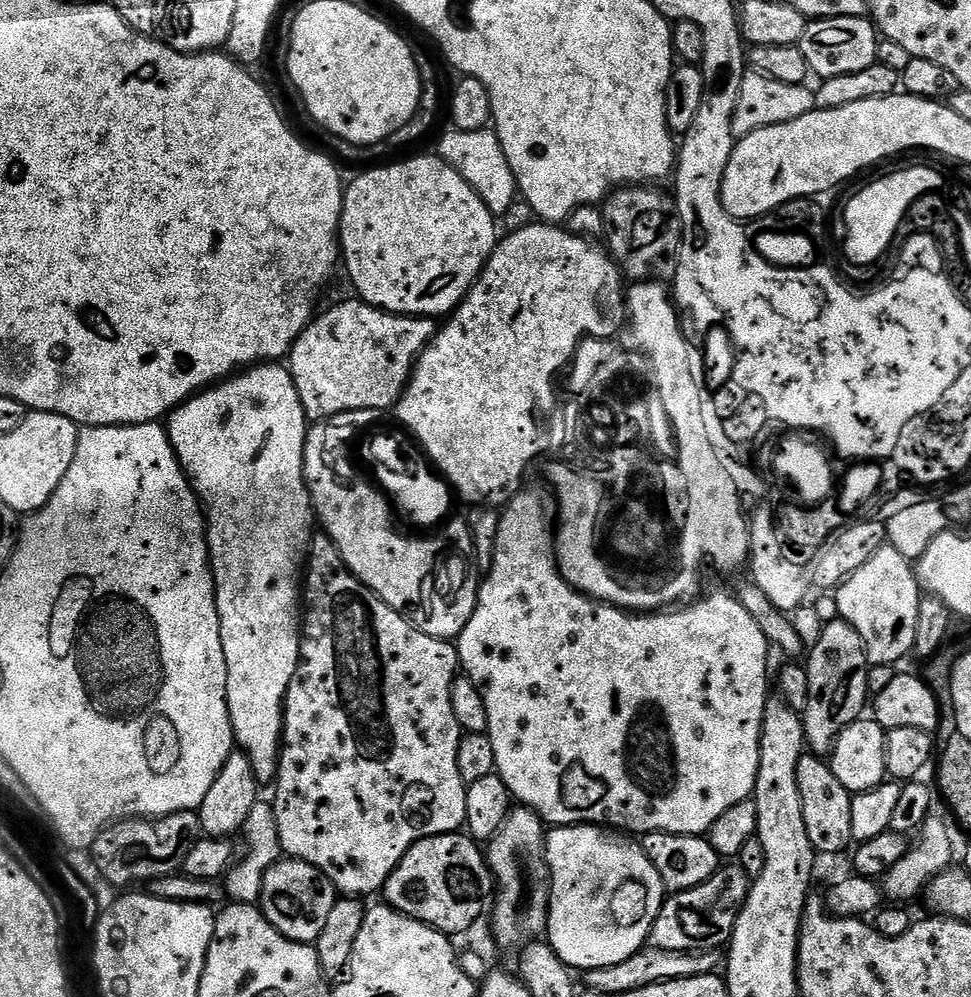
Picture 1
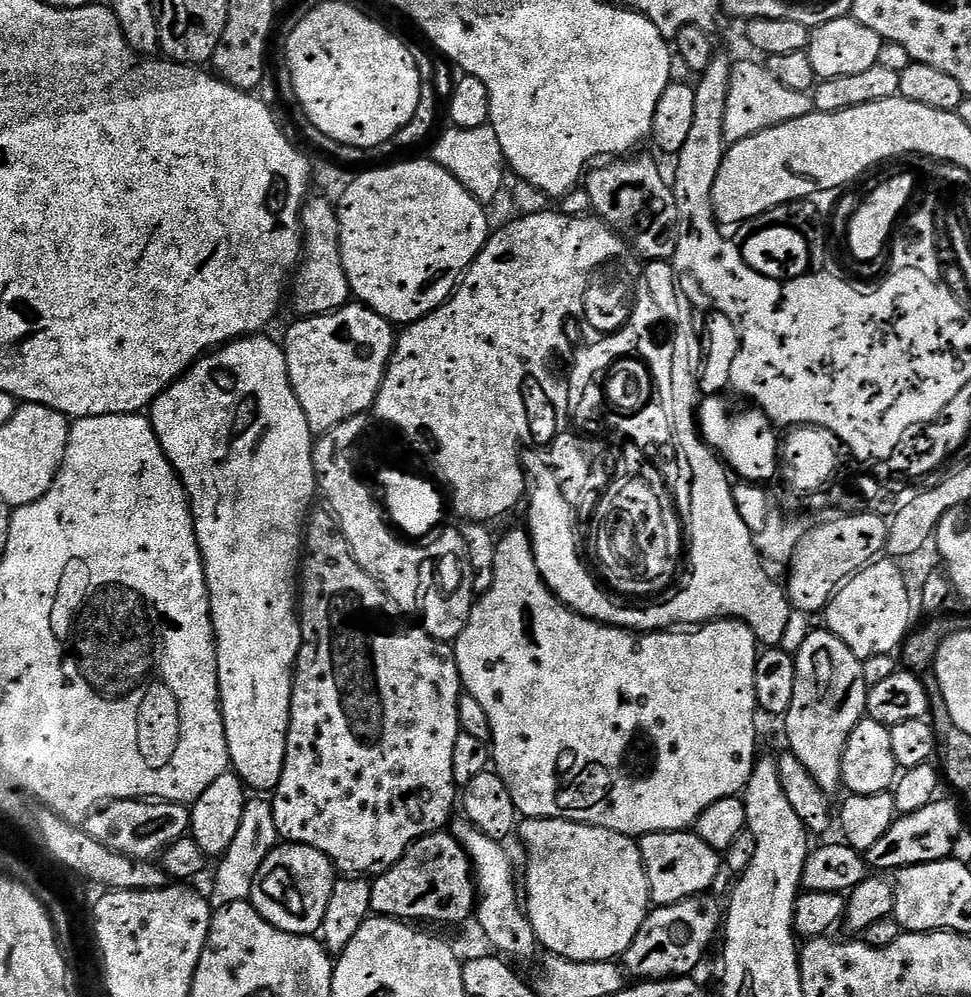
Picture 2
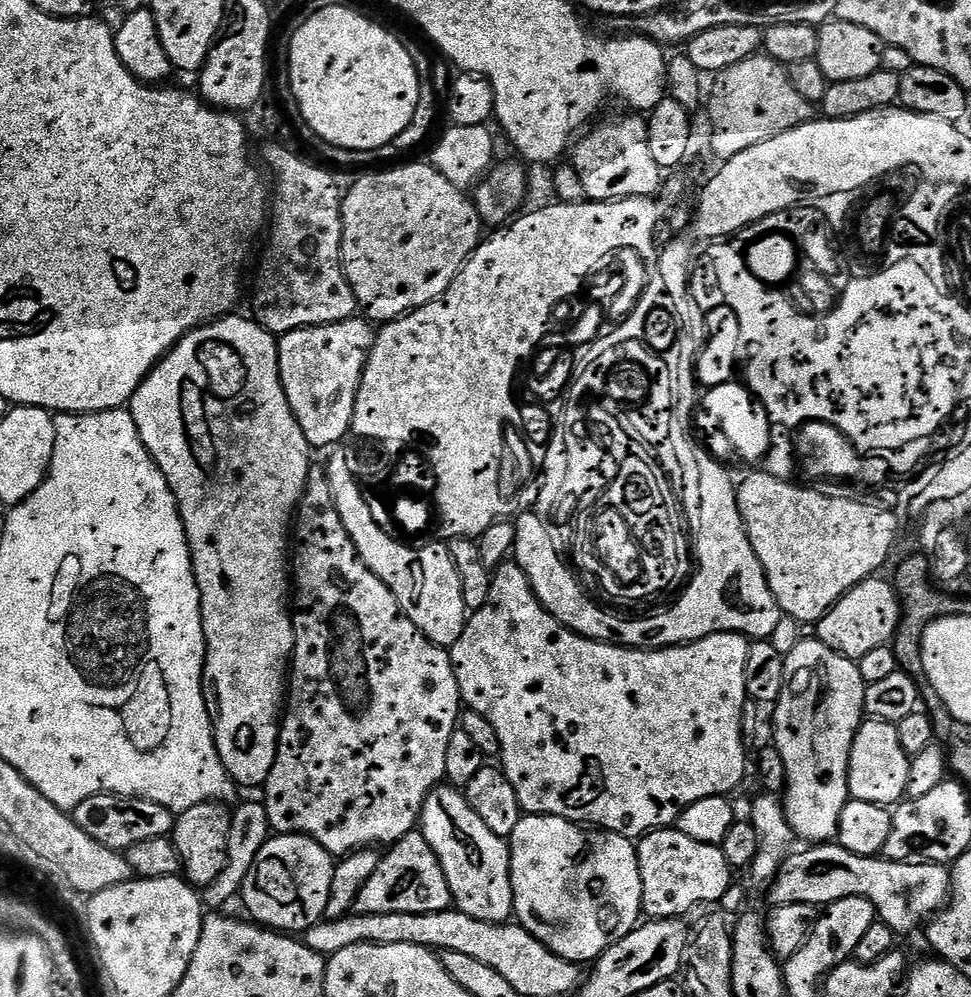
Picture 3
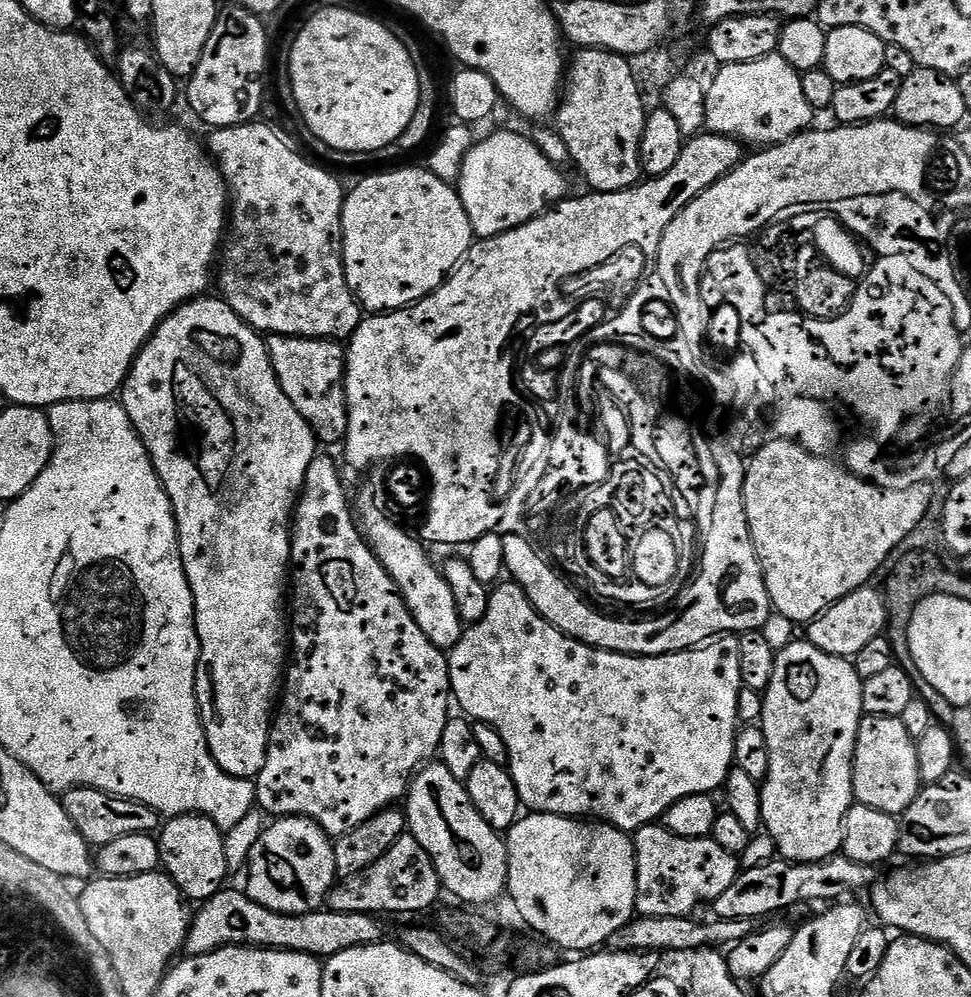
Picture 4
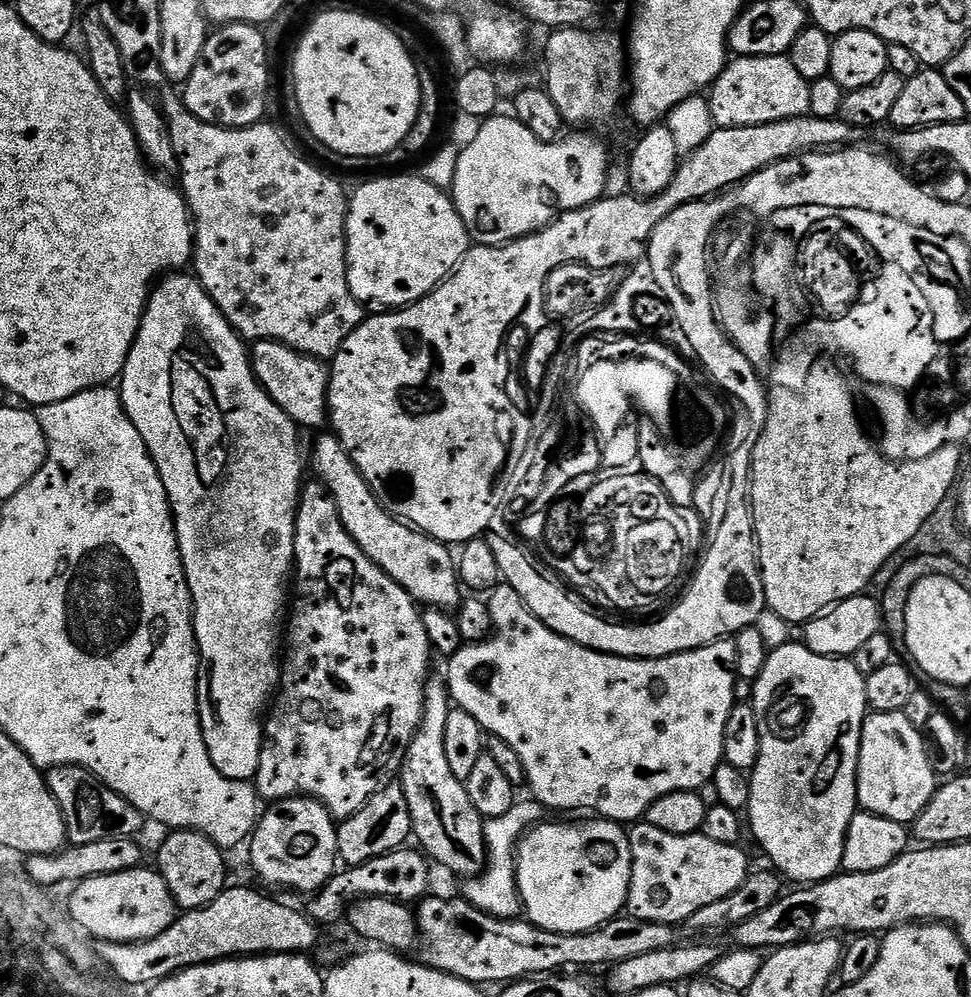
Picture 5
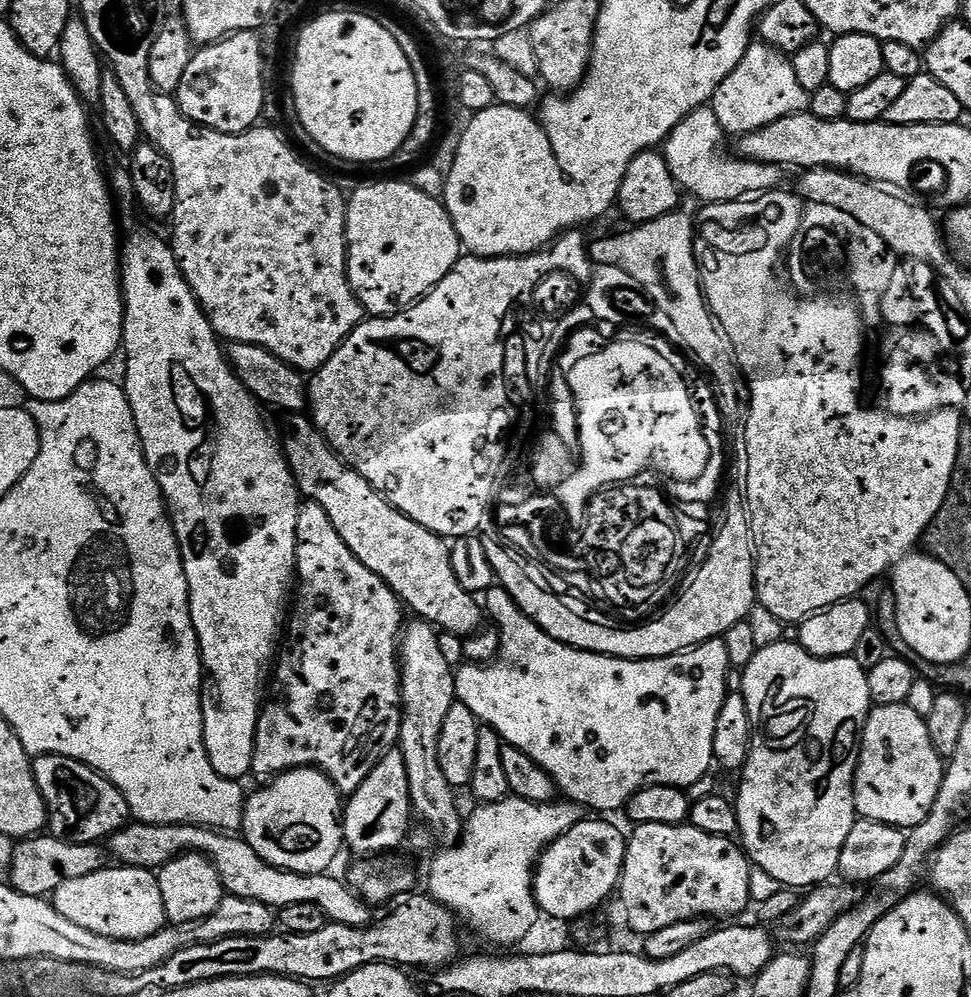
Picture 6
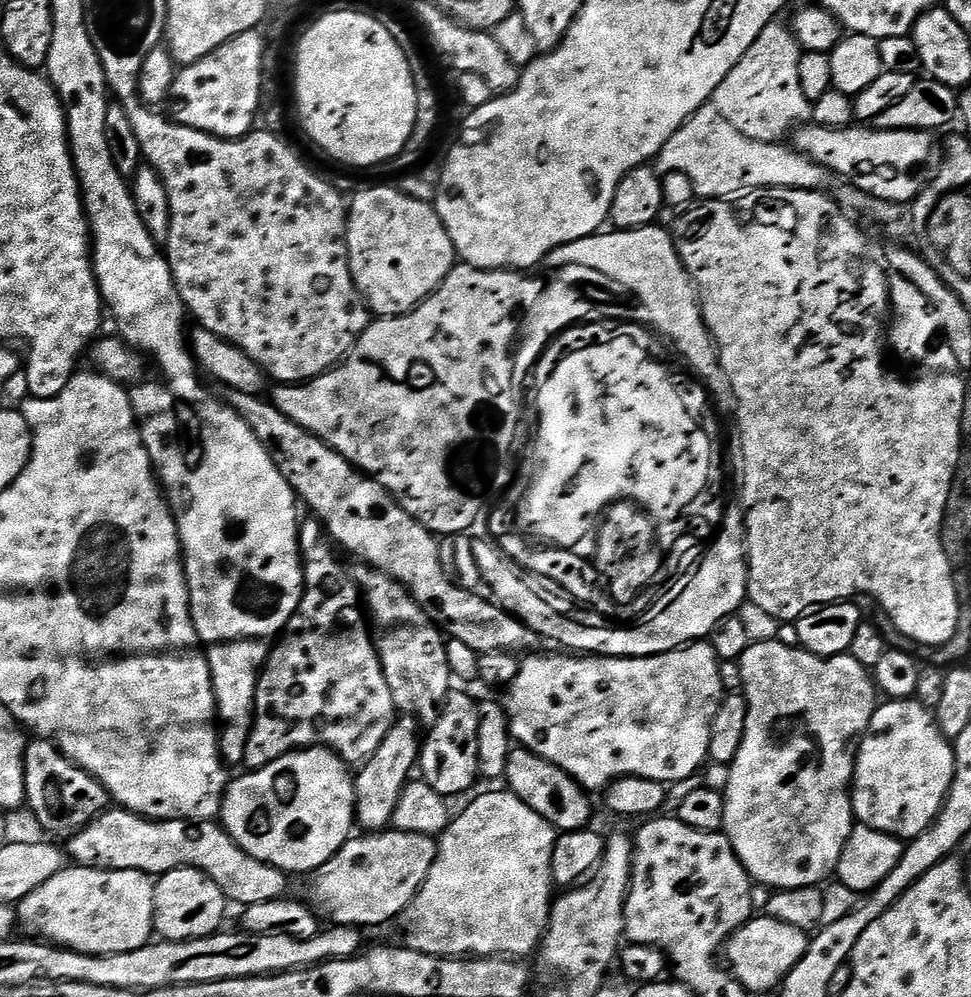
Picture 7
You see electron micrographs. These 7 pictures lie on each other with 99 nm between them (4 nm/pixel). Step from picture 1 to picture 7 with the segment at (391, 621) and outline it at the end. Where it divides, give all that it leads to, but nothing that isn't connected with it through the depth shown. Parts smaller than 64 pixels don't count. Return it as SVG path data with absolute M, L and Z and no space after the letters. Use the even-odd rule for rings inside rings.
M308 518L308 521L303 521L300 524L300 554L304 565L305 594L300 600L298 610L290 618L290 622L284 627L284 631L280 633L275 643L271 645L268 660L264 663L263 668L260 669L260 677L256 683L256 711L244 754L243 767L245 769L251 770L253 768L261 768L262 766L270 766L270 762L282 758L288 752L299 752L301 748L319 747L331 748L349 766L359 766L372 757L374 750L378 750L379 743L386 738L387 732L398 717L398 709L394 698L390 694L390 686L386 686L386 674L382 670L380 655L377 654L376 646L372 642L369 621L358 603L358 585L350 575L350 572L347 572L340 565L340 560L336 557L335 551L337 552L337 549L330 543L329 537L326 535L319 520Z

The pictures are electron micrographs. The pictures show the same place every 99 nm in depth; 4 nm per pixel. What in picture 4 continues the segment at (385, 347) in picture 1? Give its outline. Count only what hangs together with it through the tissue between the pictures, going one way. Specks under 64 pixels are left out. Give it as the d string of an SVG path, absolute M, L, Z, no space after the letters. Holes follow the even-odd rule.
M273 335L267 337L266 343L274 374L294 410L306 418L321 445L339 445L348 434L348 403L344 393L345 345L335 340Z

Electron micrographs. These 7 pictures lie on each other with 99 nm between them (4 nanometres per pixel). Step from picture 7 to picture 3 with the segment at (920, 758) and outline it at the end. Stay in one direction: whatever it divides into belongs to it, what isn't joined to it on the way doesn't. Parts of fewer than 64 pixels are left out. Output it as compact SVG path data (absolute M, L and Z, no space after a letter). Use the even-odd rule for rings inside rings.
M865 719L850 750L848 763L848 795L862 802L874 802L885 806L896 806L905 799L910 783L912 761L902 748L896 724L886 720Z

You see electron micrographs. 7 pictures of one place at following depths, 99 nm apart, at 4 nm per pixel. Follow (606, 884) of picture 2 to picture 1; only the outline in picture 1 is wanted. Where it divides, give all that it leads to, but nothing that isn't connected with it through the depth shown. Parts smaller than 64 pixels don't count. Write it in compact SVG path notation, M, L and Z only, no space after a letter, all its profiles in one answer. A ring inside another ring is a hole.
M556 826L547 837L548 874L552 882L547 943L572 970L626 962L626 958L649 943L652 927L664 905L666 889L658 870L654 870L643 847L632 841L635 839L604 826Z

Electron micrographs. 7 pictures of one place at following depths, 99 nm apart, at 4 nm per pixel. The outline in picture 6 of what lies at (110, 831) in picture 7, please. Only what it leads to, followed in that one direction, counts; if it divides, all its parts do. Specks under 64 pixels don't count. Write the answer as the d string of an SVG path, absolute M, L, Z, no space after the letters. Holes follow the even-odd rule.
M129 823L110 837L112 852L125 868L147 868L159 870L178 856L199 854L209 857L218 870L225 893L250 902L262 902L273 910L299 904L313 904L323 910L325 917L333 924L366 928L373 923L373 909L367 900L356 895L343 879L335 880L332 874L298 874L285 868L276 868L259 856L247 840L236 834L229 834L215 828L199 828L197 824L146 824Z

